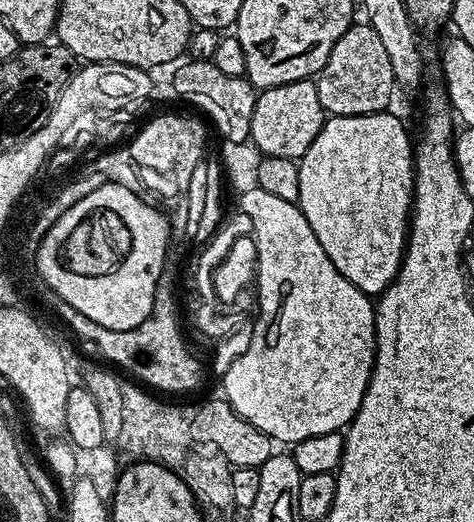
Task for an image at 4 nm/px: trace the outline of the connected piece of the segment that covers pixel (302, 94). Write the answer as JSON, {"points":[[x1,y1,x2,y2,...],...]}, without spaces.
{"points":[[314,80,285,83,272,89,264,89,256,96,249,141,260,149,263,157,298,159,305,155,305,151,309,151,324,120,325,114]]}

